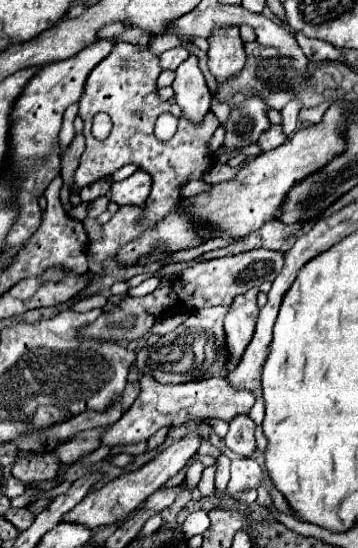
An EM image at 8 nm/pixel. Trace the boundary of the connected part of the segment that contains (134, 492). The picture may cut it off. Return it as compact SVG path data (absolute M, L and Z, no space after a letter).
M200 420L196 424L196 428L192 428L186 436L182 436L180 440L176 440L174 444L170 444L168 448L164 448L158 456L154 456L148 464L144 464L140 470L132 470L128 474L122 474L110 482L106 482L100 490L92 490L88 492L88 496L76 504L62 520L72 520L72 522L82 522L88 528L96 528L96 526L108 526L108 524L116 524L120 520L124 520L128 514L132 514L134 510L138 510L138 506L152 494L156 492L160 486L164 486L172 476L176 476L186 464L188 460L198 452L202 438L198 434L200 424L204 424L204 420Z

